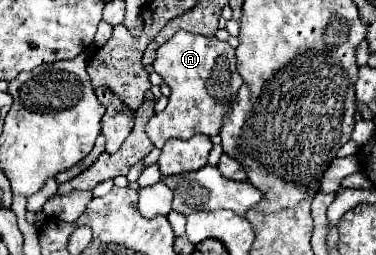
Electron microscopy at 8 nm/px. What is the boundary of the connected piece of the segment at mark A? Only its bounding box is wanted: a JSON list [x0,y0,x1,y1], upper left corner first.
[146,30,242,148]

